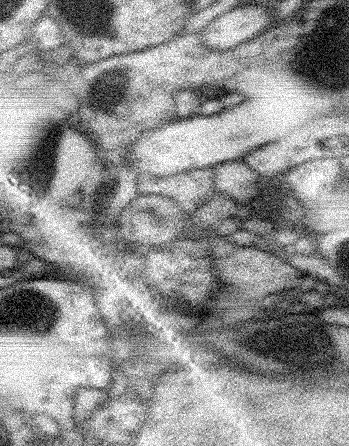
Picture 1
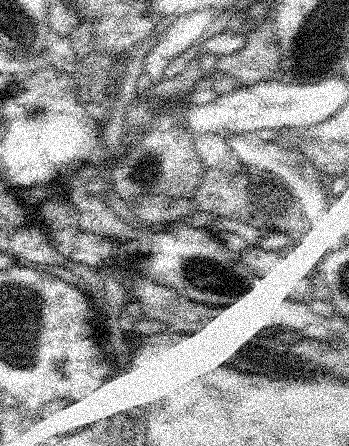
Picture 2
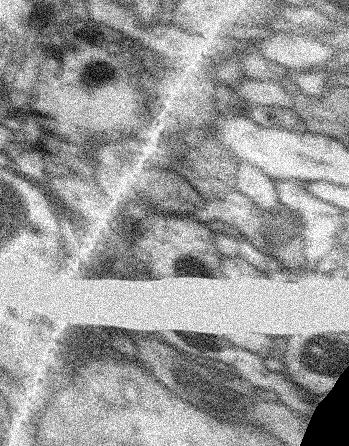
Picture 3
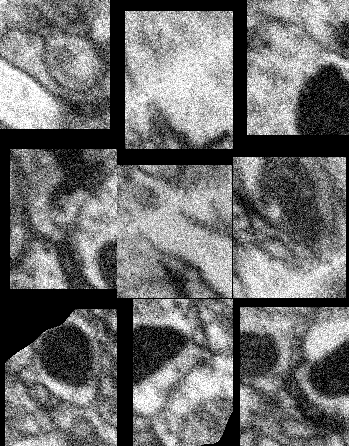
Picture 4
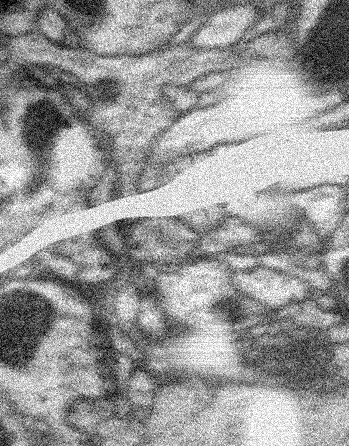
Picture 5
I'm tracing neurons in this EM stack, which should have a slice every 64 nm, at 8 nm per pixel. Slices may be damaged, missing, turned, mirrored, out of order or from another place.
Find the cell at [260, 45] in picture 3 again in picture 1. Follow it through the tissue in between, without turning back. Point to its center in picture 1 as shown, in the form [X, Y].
[242, 24]

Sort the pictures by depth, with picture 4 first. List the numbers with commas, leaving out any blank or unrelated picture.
4, 1, 5, 3, 2

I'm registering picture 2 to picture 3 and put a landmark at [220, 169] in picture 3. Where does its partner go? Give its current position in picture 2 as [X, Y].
[183, 161]

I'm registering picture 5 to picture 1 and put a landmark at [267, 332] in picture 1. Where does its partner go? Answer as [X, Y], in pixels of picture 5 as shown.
[276, 350]

